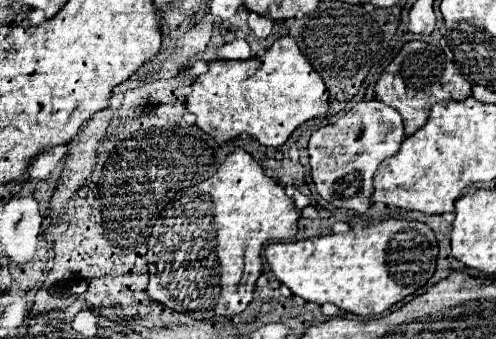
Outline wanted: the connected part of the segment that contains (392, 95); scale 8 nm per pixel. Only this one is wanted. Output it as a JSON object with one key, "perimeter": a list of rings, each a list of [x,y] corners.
{"perimeter":[[[408,42],[398,56],[390,62],[390,66],[380,74],[376,82],[376,100],[392,106],[400,112],[404,122],[406,136],[412,136],[416,130],[420,130],[426,120],[430,108],[440,100],[466,100],[472,84],[462,78],[454,64],[444,56],[442,50],[426,44],[426,42]]]}

